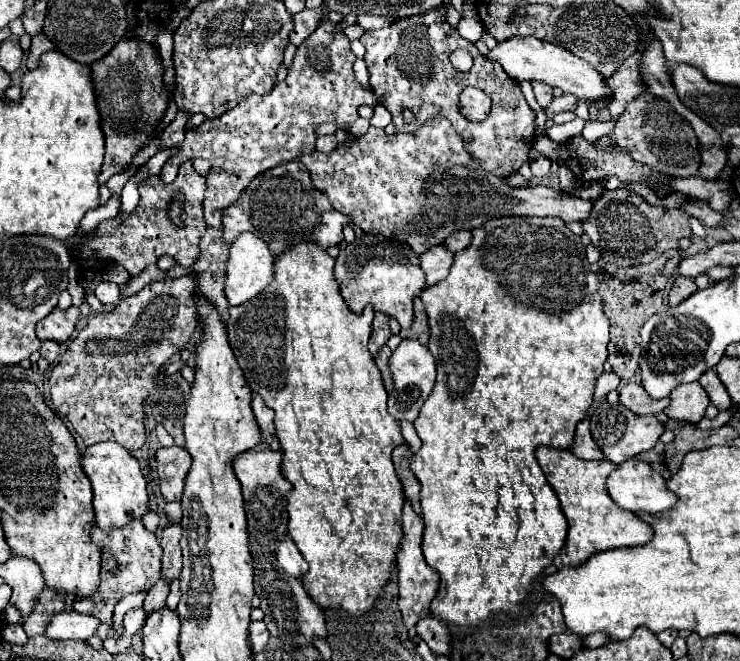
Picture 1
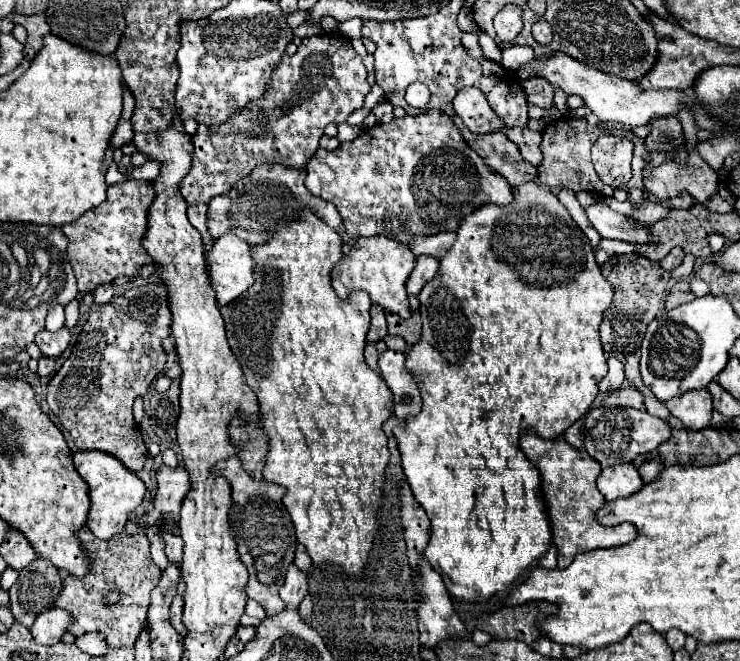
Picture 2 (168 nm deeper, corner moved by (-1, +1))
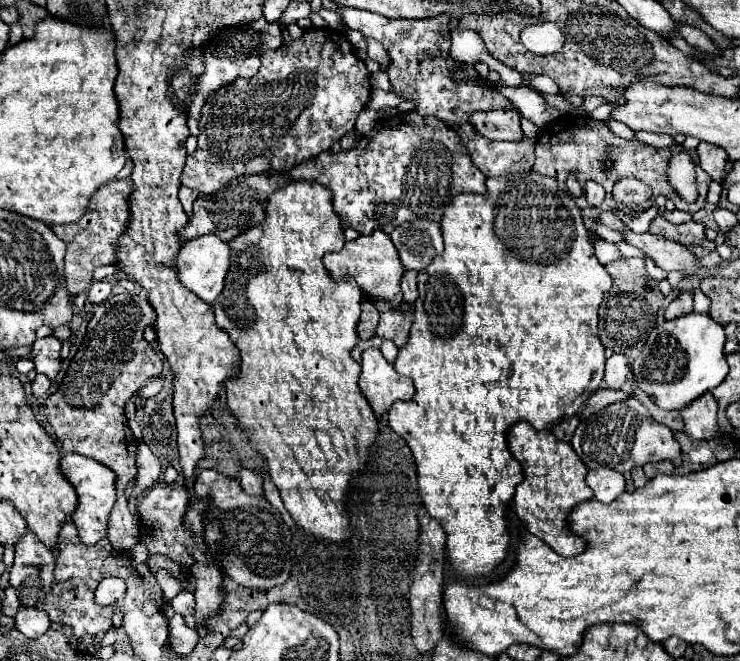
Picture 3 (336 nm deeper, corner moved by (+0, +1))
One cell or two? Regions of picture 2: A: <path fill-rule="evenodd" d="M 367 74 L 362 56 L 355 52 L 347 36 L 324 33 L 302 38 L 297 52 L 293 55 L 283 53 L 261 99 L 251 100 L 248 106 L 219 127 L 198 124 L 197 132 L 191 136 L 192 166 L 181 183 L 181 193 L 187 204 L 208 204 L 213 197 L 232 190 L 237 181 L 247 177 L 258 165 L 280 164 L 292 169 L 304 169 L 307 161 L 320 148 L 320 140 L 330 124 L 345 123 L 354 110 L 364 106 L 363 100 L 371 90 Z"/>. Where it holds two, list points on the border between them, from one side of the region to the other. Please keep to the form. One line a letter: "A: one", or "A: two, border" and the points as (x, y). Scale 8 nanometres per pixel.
A: one

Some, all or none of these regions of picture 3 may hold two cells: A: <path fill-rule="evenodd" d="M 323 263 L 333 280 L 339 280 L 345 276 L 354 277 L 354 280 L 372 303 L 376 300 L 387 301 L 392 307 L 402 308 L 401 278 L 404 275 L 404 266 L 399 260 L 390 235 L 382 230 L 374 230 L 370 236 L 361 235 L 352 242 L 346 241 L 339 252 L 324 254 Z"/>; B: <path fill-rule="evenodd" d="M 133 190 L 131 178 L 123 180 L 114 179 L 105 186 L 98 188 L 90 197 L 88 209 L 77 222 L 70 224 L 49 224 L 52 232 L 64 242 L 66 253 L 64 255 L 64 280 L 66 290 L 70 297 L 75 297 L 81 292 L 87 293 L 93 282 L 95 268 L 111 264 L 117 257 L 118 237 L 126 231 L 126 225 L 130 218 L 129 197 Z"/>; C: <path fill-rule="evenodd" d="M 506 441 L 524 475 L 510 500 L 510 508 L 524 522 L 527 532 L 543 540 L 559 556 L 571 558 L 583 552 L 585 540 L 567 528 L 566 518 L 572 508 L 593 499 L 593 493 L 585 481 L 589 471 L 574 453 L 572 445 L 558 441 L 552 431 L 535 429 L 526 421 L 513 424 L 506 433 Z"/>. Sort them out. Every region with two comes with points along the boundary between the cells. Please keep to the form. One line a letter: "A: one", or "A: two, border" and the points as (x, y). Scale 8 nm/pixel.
A: one
B: one
C: one

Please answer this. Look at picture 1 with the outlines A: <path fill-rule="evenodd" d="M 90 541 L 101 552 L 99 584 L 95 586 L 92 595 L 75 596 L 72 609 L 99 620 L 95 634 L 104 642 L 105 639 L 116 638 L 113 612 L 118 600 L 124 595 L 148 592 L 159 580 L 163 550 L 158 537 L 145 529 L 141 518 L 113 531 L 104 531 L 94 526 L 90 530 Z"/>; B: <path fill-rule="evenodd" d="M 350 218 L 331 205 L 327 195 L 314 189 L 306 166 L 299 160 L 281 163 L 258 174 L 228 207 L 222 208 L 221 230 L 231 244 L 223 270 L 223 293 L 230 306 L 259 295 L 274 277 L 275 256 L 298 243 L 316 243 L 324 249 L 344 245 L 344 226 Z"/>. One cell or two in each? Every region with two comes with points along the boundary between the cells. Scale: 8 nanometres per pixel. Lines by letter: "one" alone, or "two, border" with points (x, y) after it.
A: one
B: two, border (232, 243), (241, 232), (250, 231), (261, 238), (275, 255)

